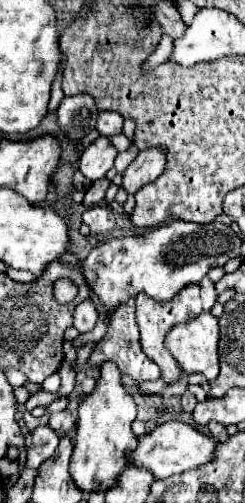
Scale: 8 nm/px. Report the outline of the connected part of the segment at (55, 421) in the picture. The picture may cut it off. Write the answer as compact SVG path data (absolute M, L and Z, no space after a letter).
M66 409L66 411L60 411L60 413L52 413L50 415L50 427L56 431L56 433L70 433L72 429L74 429L74 423L76 423L76 419L74 419L74 415Z

